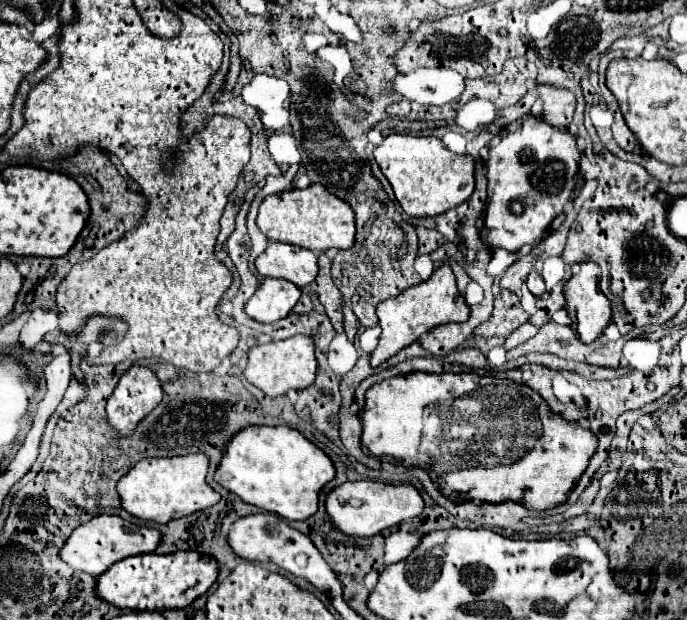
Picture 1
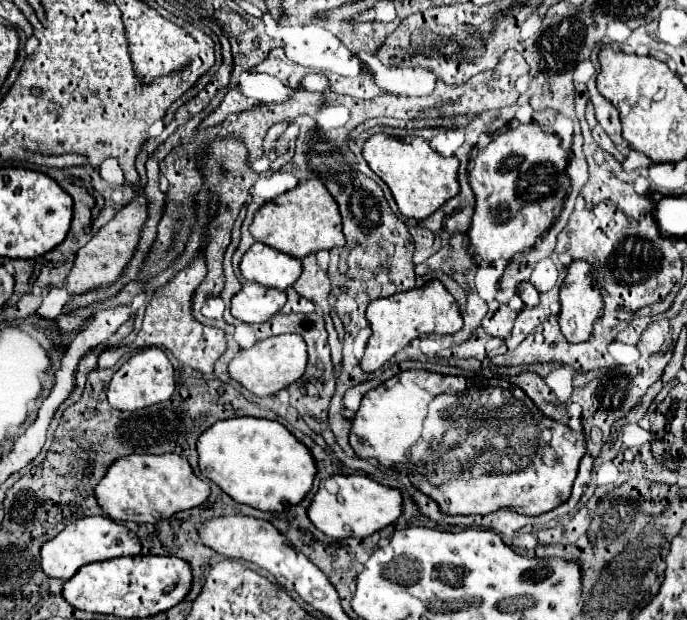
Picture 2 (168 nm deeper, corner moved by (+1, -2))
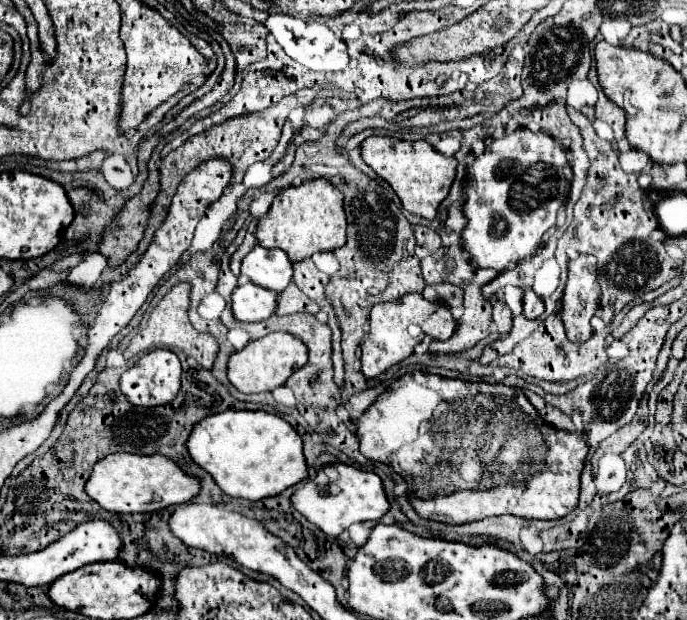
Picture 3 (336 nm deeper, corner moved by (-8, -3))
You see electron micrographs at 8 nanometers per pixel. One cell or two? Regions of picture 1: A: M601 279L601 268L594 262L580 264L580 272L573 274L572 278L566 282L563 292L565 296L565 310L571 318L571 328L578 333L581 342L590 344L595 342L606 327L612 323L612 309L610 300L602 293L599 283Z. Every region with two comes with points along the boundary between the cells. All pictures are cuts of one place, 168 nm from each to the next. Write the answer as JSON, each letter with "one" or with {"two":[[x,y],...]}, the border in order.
{"A":"one"}

